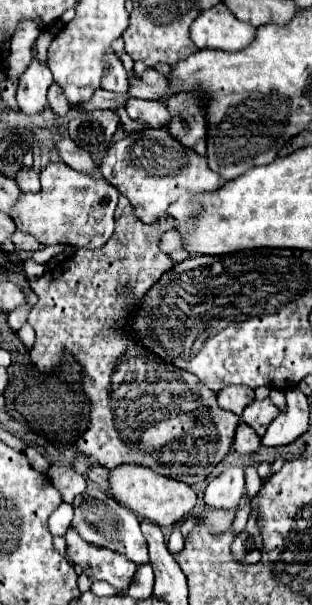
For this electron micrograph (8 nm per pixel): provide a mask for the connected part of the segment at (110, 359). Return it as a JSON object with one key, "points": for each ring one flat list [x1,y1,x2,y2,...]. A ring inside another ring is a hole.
{"points":[[120,196,118,206,116,206,116,230,114,230,114,236,108,240,108,244,104,244,104,248,98,248,98,250,80,248,80,250,76,250,76,254,74,254,70,260,62,262,60,266,50,268,44,276,40,276,38,280,30,282,32,292,38,296,38,304,32,306,30,316,28,316,28,324,36,330,36,344,32,346,30,358,32,358,32,362,34,362,40,370,50,370,50,368,54,368,54,366,60,364,64,350,68,350,68,352,82,364,82,368,84,368,84,392,86,392,86,396,88,396,90,402,92,402,92,412,90,412,90,428,88,428,88,430,80,436,80,440,76,442,78,454,88,456,88,458,92,458,96,464,100,464,100,466,104,466,104,468,110,468,110,470,116,468,116,466,122,464,122,462,144,464,144,466,152,468,154,472,162,474,162,476,168,476,168,478,180,480,180,482,184,482,184,484,188,484,188,486,194,486,194,484,206,480,206,478,210,476,210,470,212,470,216,464,220,464,220,462,226,460,226,454,230,452,230,446,232,446,232,442,234,442,236,426,240,424,240,416,222,410,222,408,216,404,216,394,214,394,212,390,208,390,204,384,200,384,200,380,198,380,194,374,188,374,188,372,178,370,178,368,176,368,176,370,168,370,168,366,166,366,160,358,156,358,156,356,154,356,152,352,148,352,146,348,134,344,134,340,128,336,128,330,126,330,128,320,132,320,130,314,136,310,136,304,140,304,144,292,148,292,148,288,152,288,152,284,156,284,156,280,160,280,160,276,162,276,168,268,172,268,172,260,168,258,168,254,164,254,164,252,158,250,158,244,160,244,162,234,164,234,166,230,172,230,172,228,174,228,174,224,172,224,172,220,168,220,168,216,160,216,154,224,144,224,144,222,136,220,136,216,134,216,132,206,128,204,128,200,124,200,124,196],[184,382,186,382,186,388,190,390,190,392,186,392,186,394,184,394,184,390,182,390,182,388,184,388]]}

